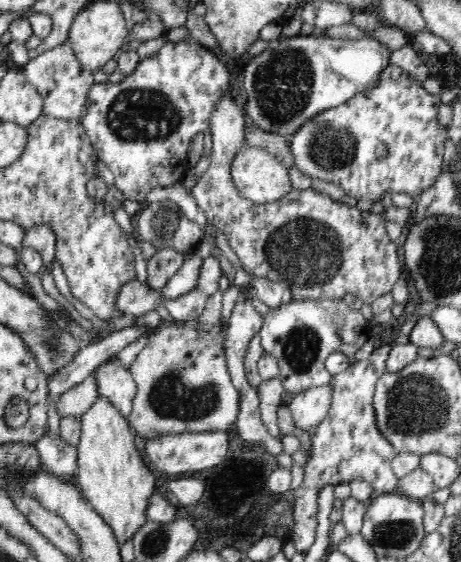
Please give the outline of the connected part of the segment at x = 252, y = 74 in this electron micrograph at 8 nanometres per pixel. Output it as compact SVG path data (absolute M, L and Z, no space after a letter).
M314 33L306 36L298 34L283 41L274 40L265 50L252 57L245 68L243 86L247 101L244 112L248 122L256 124L265 132L274 132L289 140L307 120L315 118L319 112L335 108L358 92L374 86L381 72L390 65L390 52L390 48L383 46L378 40L365 36L358 40L342 40Z

